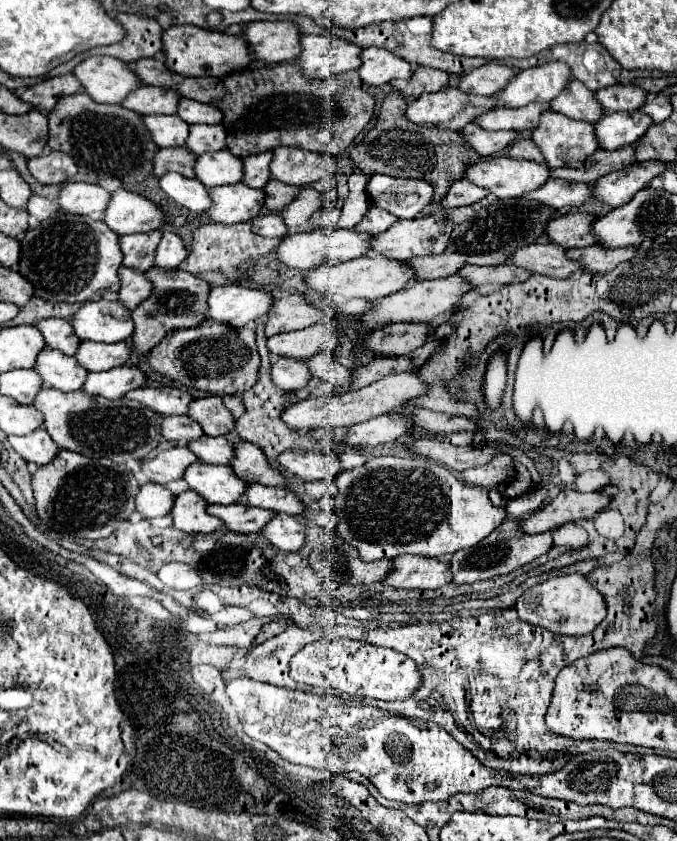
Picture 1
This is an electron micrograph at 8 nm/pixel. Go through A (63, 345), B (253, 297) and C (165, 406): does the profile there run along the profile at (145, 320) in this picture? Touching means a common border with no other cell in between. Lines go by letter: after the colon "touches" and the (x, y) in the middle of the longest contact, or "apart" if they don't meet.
A: apart
B: touches (206, 304)
C: apart

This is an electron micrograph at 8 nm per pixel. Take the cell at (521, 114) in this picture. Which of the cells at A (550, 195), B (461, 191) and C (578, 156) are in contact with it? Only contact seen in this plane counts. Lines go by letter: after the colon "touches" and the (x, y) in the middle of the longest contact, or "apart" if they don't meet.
A: apart
B: apart
C: touches (537, 122)

